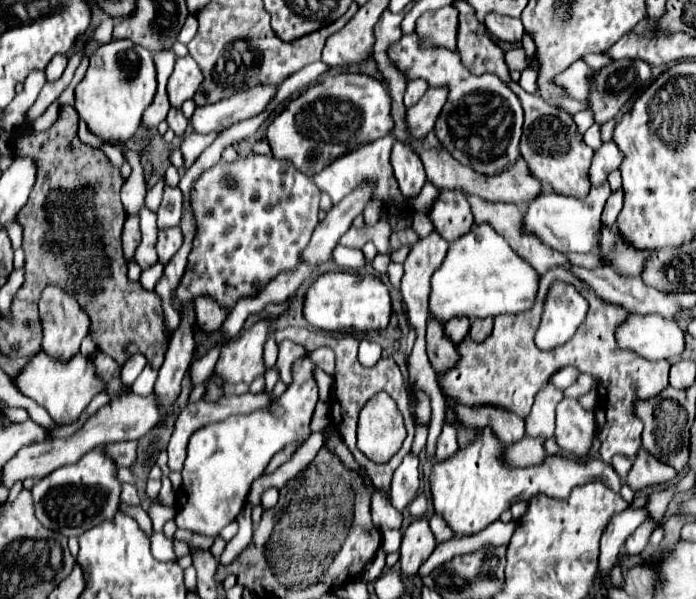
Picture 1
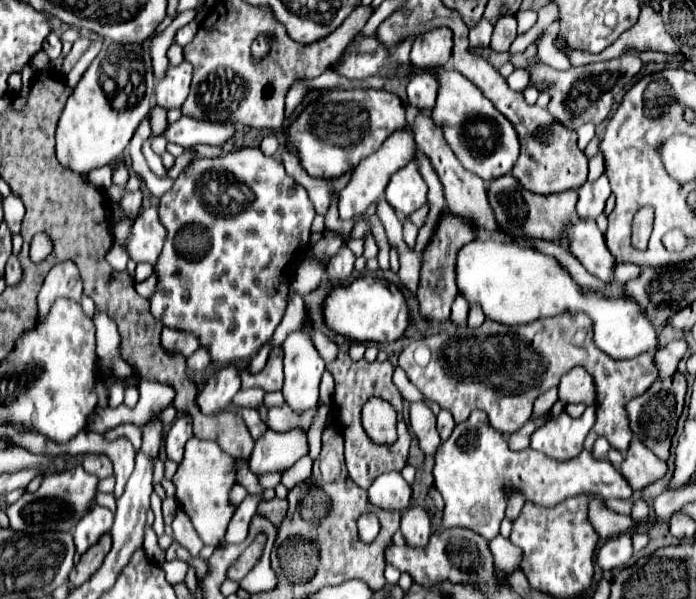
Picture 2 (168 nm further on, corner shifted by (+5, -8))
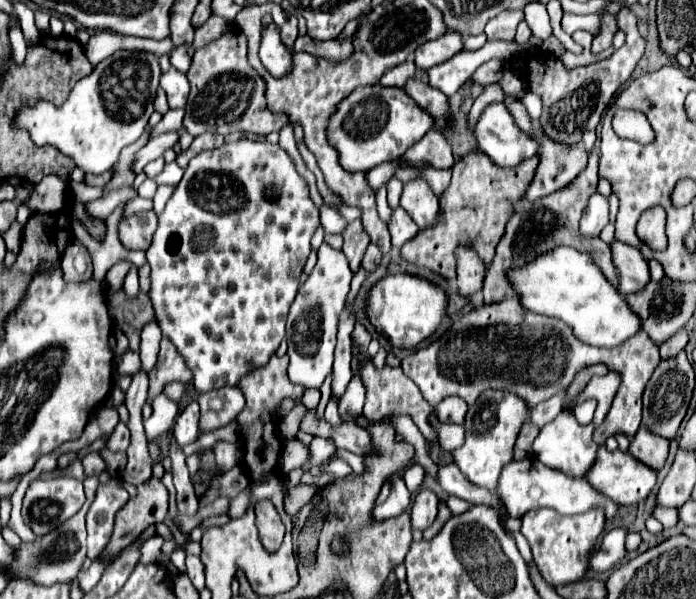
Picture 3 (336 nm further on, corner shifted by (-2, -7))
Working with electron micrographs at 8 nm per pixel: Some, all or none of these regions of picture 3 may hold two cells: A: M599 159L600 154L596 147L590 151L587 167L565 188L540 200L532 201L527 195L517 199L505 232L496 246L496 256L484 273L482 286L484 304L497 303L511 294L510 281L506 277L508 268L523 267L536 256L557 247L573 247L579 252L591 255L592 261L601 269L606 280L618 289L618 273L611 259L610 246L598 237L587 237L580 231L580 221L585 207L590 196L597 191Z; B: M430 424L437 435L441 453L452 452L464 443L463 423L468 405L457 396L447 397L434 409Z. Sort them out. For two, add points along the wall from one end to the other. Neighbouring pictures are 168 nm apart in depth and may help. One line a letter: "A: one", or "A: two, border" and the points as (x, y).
A: one
B: two, border (433, 415), (441, 421), (461, 425)

